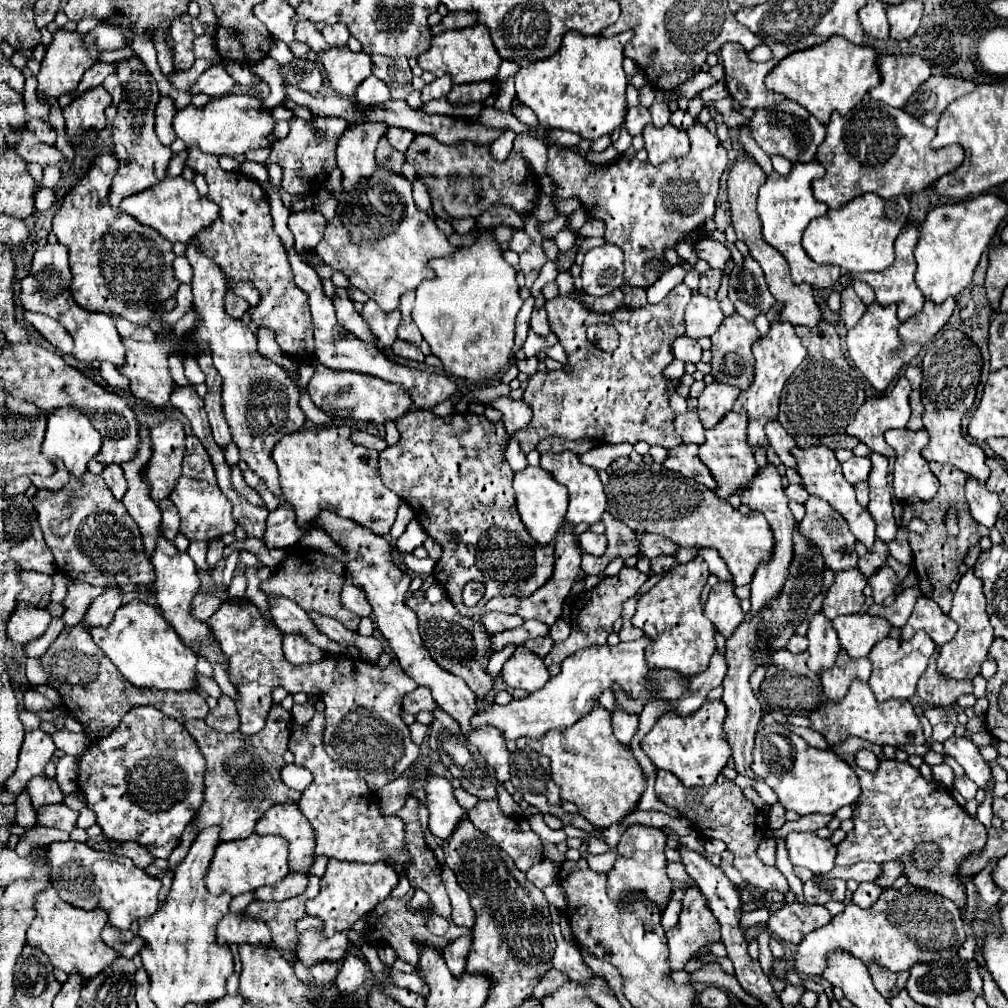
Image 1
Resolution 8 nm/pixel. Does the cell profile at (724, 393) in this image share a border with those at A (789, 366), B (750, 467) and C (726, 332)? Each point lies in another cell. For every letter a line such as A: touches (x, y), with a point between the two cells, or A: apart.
A: touches (735, 399)
B: touches (720, 419)
C: touches (729, 383)

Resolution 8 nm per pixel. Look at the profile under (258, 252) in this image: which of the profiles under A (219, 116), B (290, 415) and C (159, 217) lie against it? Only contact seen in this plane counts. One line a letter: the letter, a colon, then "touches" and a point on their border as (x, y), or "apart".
A: touches (203, 151)
B: touches (211, 259)
C: touches (216, 216)

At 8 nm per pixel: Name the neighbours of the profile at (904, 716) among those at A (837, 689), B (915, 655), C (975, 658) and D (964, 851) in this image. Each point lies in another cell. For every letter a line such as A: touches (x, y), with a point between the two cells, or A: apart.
A: touches (847, 689)
B: touches (885, 699)
C: apart
D: touches (858, 737)

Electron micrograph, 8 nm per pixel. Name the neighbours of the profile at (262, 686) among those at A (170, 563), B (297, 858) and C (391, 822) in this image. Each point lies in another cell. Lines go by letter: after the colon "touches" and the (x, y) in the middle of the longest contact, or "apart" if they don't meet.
A: touches (223, 652)
B: apart
C: touches (345, 765)

